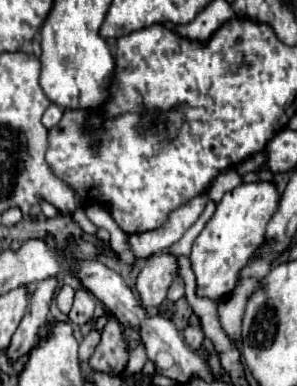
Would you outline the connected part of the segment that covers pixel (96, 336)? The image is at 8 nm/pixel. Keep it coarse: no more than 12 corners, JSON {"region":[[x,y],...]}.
{"region":[[92,329],[80,343],[80,361],[88,361],[100,343],[100,331]]}

